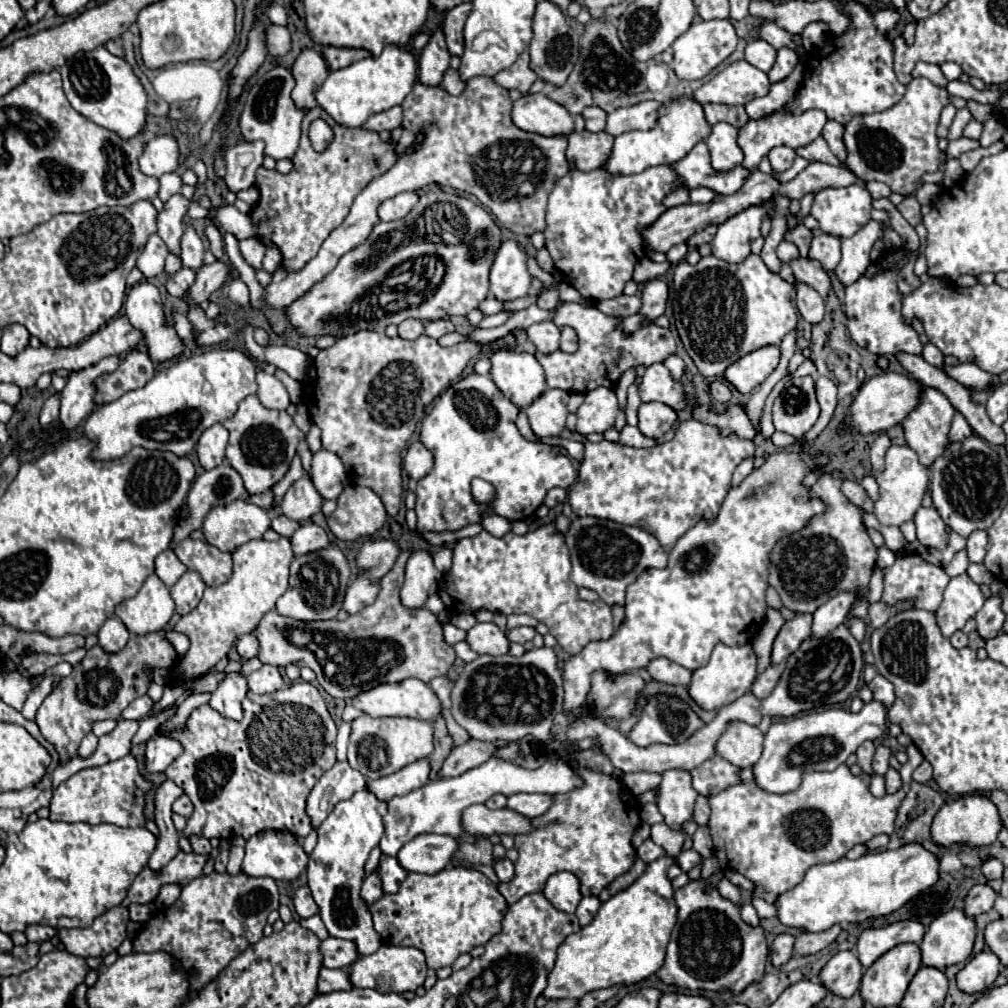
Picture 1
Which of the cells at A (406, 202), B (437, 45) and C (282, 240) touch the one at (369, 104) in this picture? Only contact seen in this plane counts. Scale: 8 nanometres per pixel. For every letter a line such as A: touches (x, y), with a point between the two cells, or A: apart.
A: apart
B: touches (417, 68)
C: touches (334, 119)

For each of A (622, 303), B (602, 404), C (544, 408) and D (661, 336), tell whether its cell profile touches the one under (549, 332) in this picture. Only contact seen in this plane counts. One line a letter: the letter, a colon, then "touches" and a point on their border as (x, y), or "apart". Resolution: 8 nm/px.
A: apart
B: apart
C: apart
D: touches (536, 347)

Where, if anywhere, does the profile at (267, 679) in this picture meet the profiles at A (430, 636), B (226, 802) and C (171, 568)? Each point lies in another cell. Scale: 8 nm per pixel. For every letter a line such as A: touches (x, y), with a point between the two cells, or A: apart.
A: touches (273, 665)
B: touches (266, 693)
C: apart

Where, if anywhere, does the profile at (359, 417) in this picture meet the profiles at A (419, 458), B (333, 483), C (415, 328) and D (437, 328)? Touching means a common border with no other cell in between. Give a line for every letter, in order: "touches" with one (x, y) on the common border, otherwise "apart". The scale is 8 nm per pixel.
A: touches (403, 453)
B: touches (340, 460)
C: touches (410, 339)
D: touches (432, 337)

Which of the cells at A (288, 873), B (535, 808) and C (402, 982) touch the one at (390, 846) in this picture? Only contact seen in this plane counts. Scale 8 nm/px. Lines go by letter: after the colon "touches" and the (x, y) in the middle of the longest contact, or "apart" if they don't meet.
A: apart
B: touches (531, 792)
C: apart

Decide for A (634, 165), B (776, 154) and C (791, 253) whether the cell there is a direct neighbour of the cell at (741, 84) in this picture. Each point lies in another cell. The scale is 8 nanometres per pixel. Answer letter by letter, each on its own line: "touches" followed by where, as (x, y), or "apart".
A: touches (696, 101)
B: apart
C: apart

